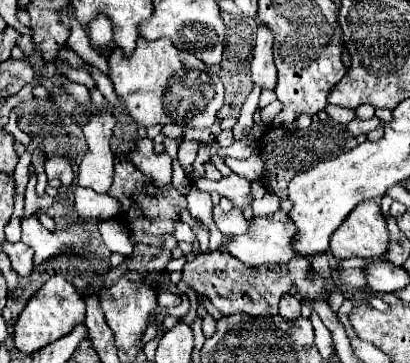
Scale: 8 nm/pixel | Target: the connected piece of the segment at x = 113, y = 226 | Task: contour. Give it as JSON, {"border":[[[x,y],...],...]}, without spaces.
{"border":[[[102,219],[98,221],[98,229],[100,229],[100,235],[106,243],[106,247],[112,251],[112,253],[120,253],[120,255],[130,255],[134,245],[130,241],[130,235],[126,233],[126,227],[116,221],[116,219]]]}

